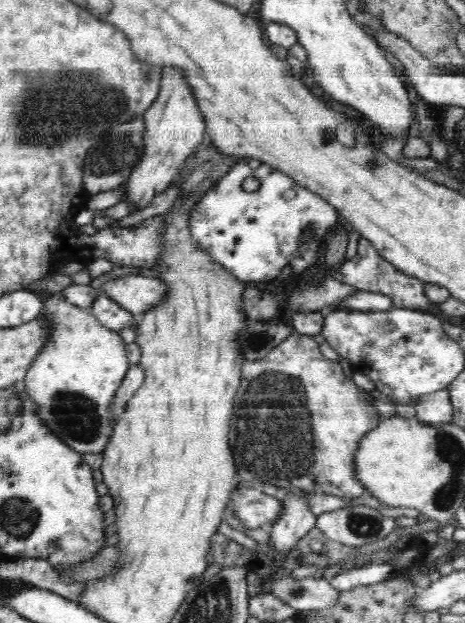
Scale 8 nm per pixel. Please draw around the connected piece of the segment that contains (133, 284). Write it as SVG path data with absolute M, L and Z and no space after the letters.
M140 274L110 279L100 288L100 292L136 317L159 303L164 296L164 290L164 284L155 280L155 277L145 278Z

